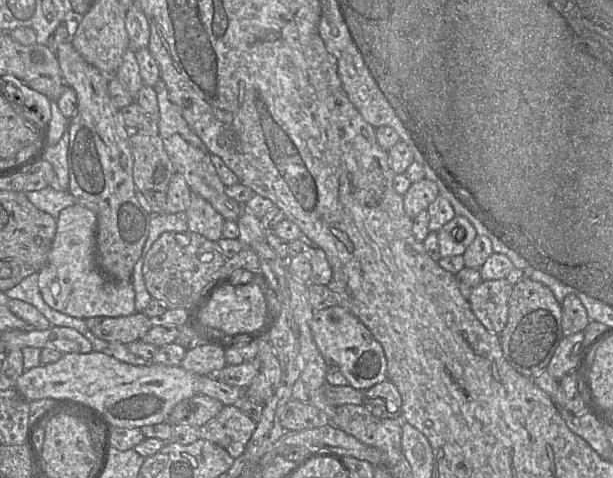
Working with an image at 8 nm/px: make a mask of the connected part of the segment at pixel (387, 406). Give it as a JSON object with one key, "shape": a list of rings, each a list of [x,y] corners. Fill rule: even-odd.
{"shape":[[[388,379],[364,390],[363,404],[373,406],[388,418],[401,417],[402,399],[396,386]]]}

